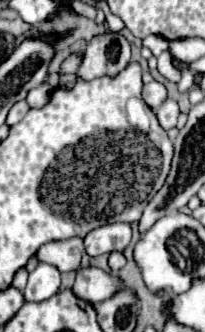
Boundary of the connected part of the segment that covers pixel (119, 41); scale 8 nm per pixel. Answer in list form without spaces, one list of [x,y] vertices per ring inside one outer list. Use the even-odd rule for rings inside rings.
[[[102,32],[86,42],[84,62],[78,70],[82,80],[92,80],[102,74],[118,74],[130,62],[130,42],[122,32]]]

